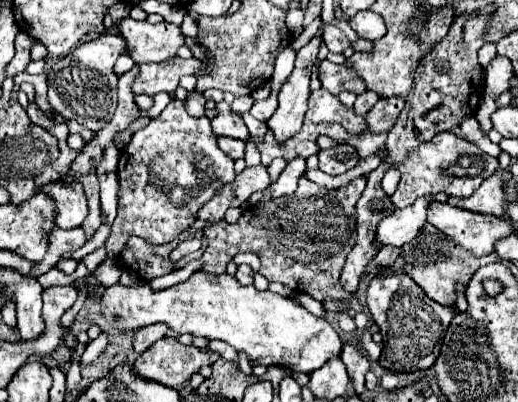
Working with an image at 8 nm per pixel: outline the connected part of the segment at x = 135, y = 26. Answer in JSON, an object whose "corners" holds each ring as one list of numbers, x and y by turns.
{"corners":[[131,17,117,23,119,33,131,49,133,61,137,63,161,63,177,55,177,49,185,45,185,35,179,25,161,21,151,25,147,21,135,21]]}

